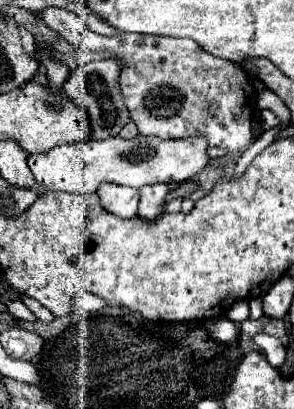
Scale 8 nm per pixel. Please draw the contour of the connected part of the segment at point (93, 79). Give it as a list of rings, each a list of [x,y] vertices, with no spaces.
[[[102,59],[102,61],[90,61],[70,73],[70,77],[64,83],[64,93],[84,105],[84,109],[90,113],[94,135],[92,139],[108,139],[116,137],[120,129],[128,123],[128,107],[124,105],[122,93],[120,93],[120,63],[116,59]]]

